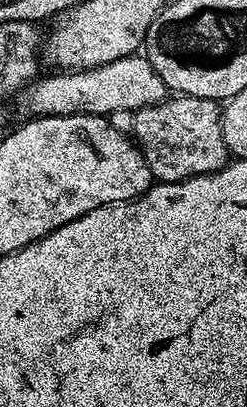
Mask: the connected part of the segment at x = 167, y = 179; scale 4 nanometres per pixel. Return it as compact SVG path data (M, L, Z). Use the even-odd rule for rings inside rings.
M174 94L158 104L145 104L135 111L132 136L148 162L151 177L164 184L218 172L231 159L224 142L222 108L217 100Z

